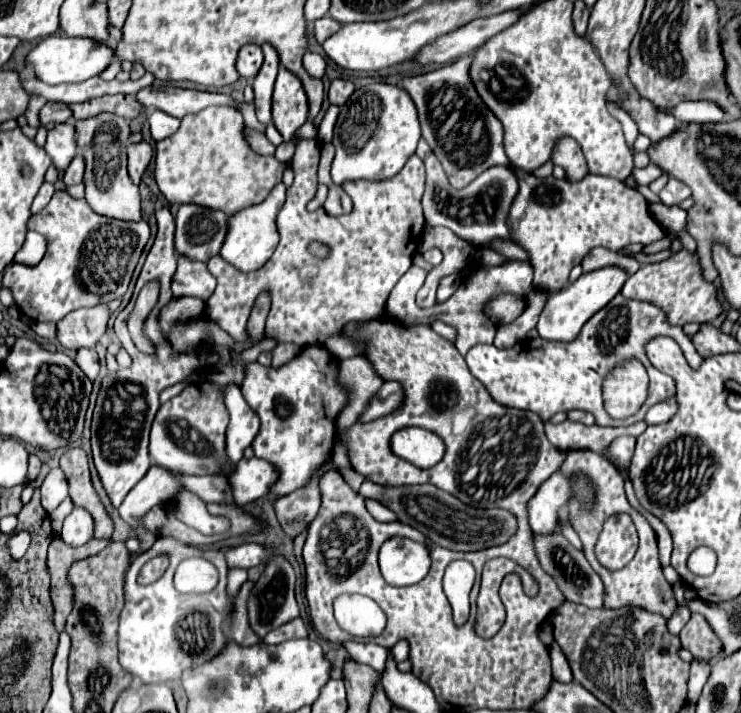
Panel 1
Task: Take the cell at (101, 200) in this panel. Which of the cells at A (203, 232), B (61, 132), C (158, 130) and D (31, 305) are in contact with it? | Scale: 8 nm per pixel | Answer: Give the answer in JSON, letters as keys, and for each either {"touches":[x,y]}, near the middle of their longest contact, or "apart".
{"A":"apart","B":{"touches":[75,136]},"C":"apart","D":{"touches":[107,215]}}

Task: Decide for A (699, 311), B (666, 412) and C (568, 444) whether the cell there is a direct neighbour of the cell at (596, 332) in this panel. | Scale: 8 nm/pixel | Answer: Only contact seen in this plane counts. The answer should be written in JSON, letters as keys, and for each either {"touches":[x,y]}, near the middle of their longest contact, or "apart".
{"A":{"touches":[654,305]},"B":{"touches":[657,403]},"C":{"touches":[617,426]}}

